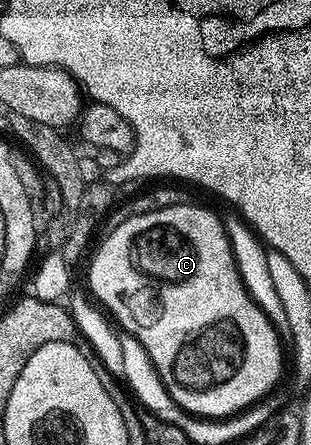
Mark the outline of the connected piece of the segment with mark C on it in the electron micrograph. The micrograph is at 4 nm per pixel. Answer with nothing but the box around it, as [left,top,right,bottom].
[88,203,284,418]

